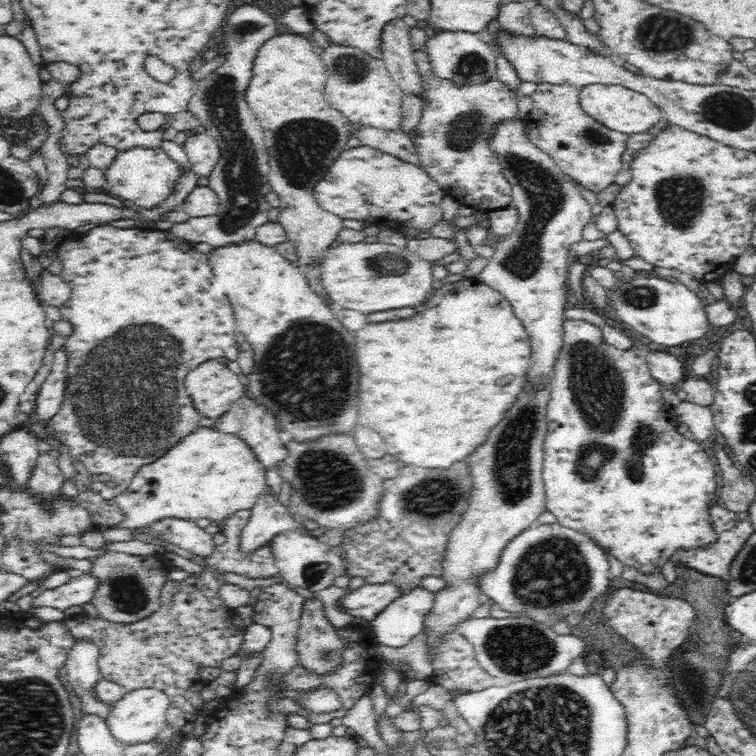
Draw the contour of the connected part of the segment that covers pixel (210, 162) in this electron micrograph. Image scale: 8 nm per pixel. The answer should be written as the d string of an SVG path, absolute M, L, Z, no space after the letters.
M206 132L187 138L183 145L184 152L190 161L191 170L198 178L209 178L210 172L221 156L217 142Z

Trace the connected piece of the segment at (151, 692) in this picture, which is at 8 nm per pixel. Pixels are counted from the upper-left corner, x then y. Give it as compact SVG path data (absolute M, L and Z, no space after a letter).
M142 687L128 690L120 700L110 705L107 725L112 736L125 745L154 741L168 722L170 697L158 687Z

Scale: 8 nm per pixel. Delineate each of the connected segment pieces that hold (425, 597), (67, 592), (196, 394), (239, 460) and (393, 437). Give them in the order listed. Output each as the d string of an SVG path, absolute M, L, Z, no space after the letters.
M414 589L404 598L392 602L368 624L374 641L392 648L409 644L423 630L433 601L433 596L426 589Z
M82 575L71 579L56 588L46 589L42 594L35 595L32 608L56 608L64 611L71 606L81 606L92 601L96 588L96 579L90 575Z
M212 359L192 369L186 378L186 388L195 409L203 416L216 419L243 398L246 386L228 365Z
M197 427L160 458L140 466L130 478L126 490L115 499L125 516L125 521L122 522L124 528L148 528L166 519L195 521L204 518L220 524L239 510L252 508L264 484L264 470L244 442L234 435L216 432L212 427Z
M466 279L456 284L446 284L442 290L436 290L426 304L428 310L424 310L422 314L416 314L410 320L398 320L398 322L374 322L374 324L366 324L362 330L356 332L356 360L358 360L358 368L360 368L360 418L366 422L366 426L372 426L374 430L378 430L378 434L382 434L382 438L390 444L396 446L396 458L400 458L406 464L414 464L414 466L422 466L422 468L434 468L447 470L456 462L466 458L488 434L488 430L502 418L502 414L506 412L506 408L510 404L514 404L516 394L522 390L524 386L524 376L526 376L526 368L532 362L530 360L530 336L525 326L514 318L514 312L510 303L504 297L492 290L488 285L480 283L476 279Z

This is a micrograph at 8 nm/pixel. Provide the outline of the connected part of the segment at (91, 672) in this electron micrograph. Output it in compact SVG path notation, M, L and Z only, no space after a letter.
M78 641L72 645L64 667L68 674L70 688L74 696L83 702L83 696L93 690L94 684L102 677L98 667L98 646L88 641Z

